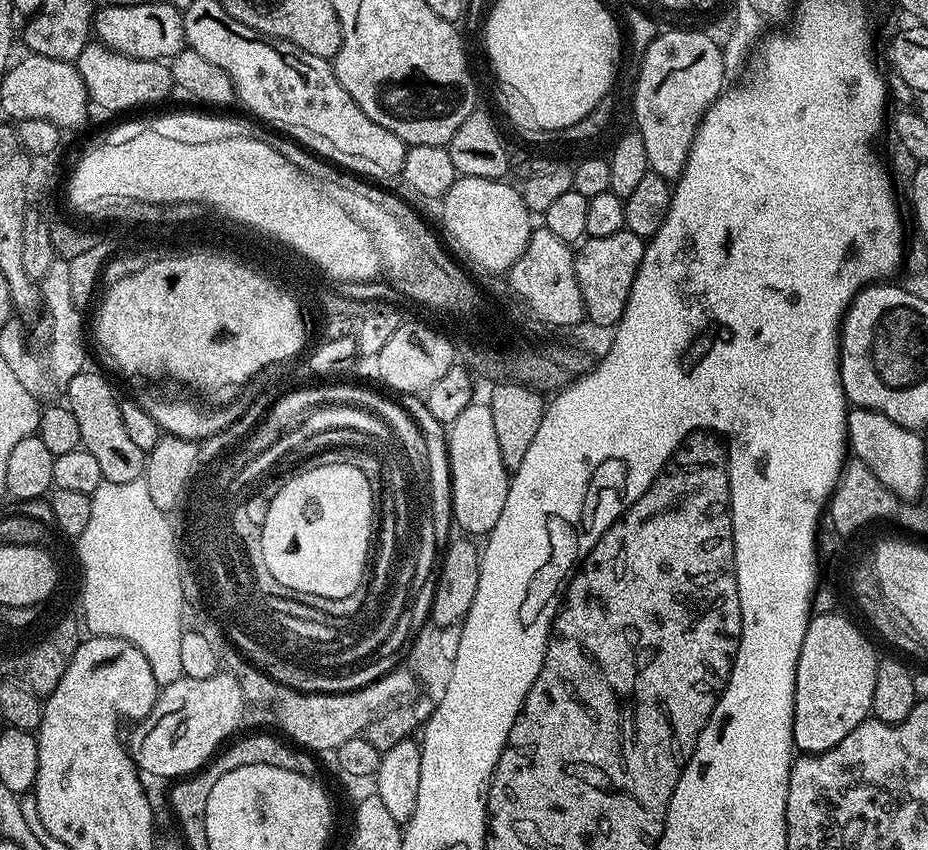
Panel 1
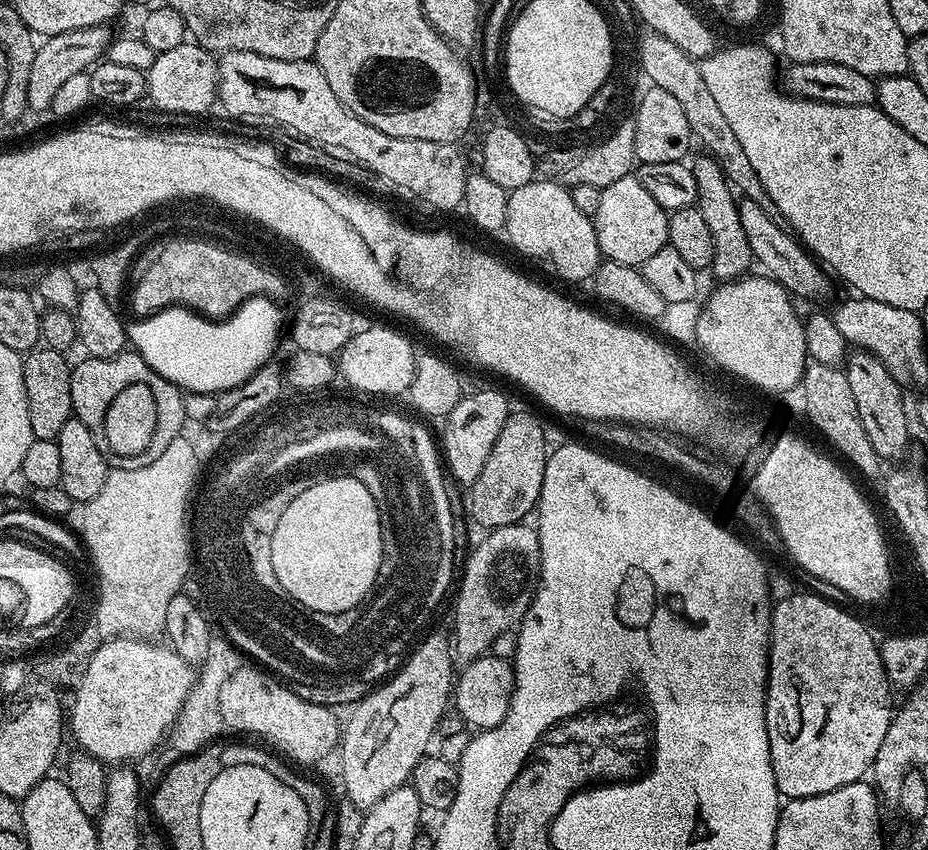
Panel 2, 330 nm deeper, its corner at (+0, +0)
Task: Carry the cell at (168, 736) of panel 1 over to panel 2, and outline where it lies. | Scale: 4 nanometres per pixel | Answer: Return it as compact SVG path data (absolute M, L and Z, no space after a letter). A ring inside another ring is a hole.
M253 667L239 668L226 680L218 694L220 713L229 729L257 732L262 739L269 740L264 742L277 753L297 765L312 764L339 745L342 724L339 719L336 721L336 712L331 707L304 700L299 691L288 686L283 688L279 679L271 680L267 671Z

